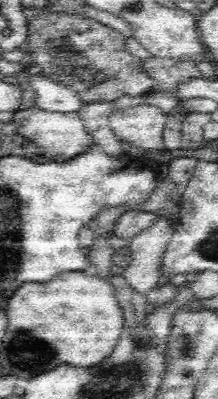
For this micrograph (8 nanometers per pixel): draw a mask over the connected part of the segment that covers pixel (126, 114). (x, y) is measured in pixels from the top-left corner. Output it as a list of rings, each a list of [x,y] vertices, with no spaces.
[[[144,104],[116,110],[109,117],[109,125],[119,141],[159,153],[167,151],[163,145],[166,117],[160,108]]]

